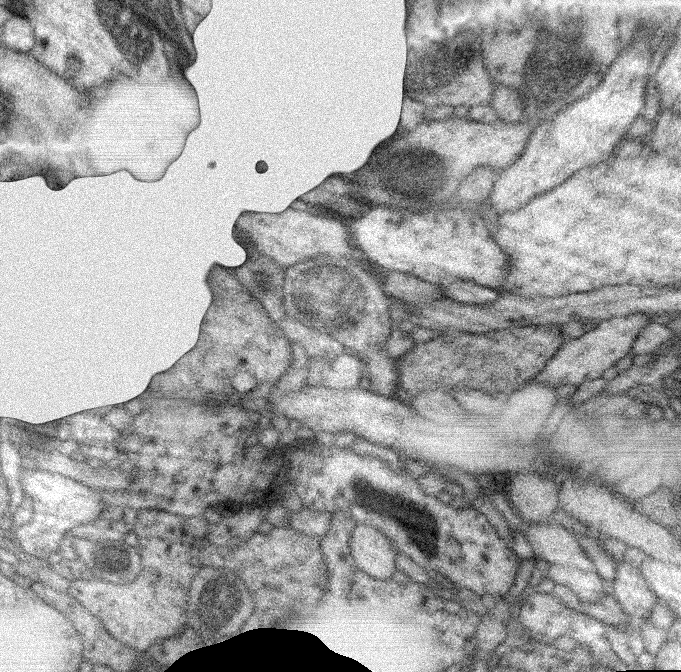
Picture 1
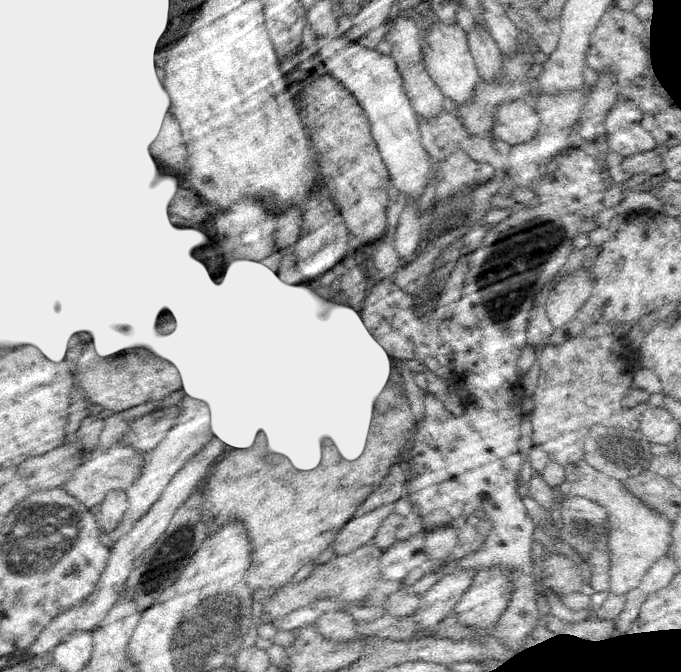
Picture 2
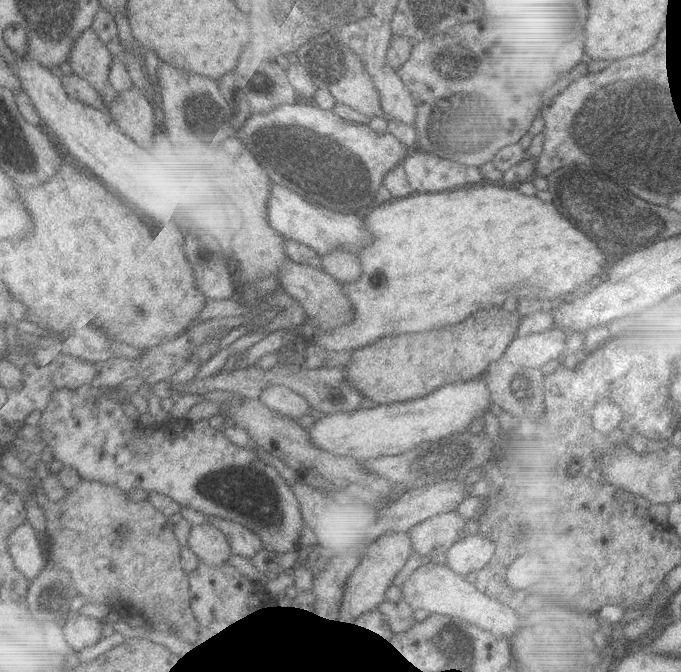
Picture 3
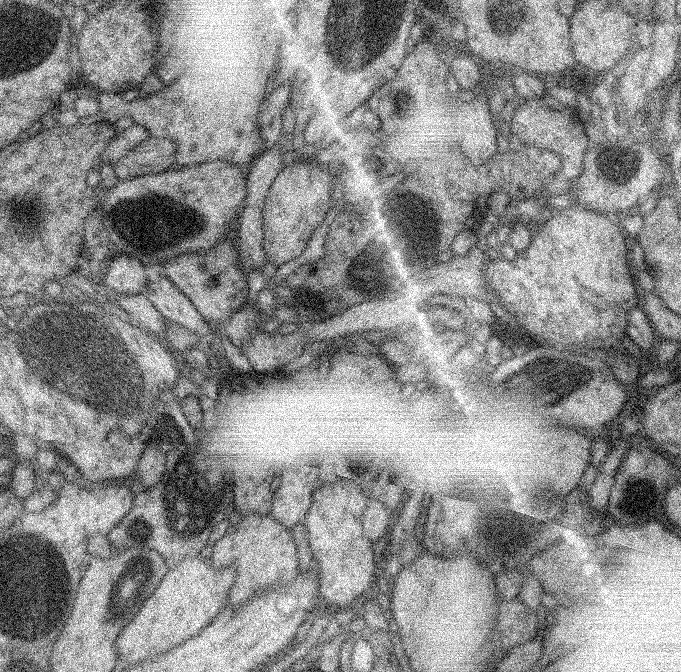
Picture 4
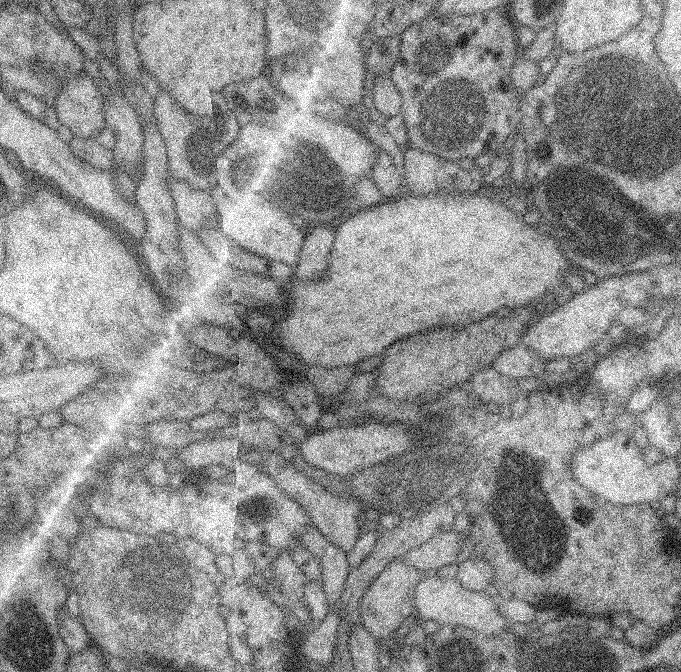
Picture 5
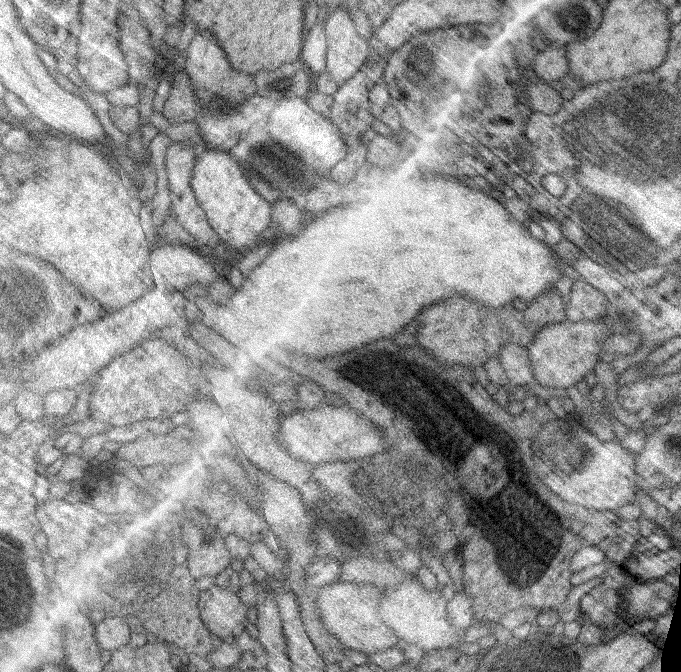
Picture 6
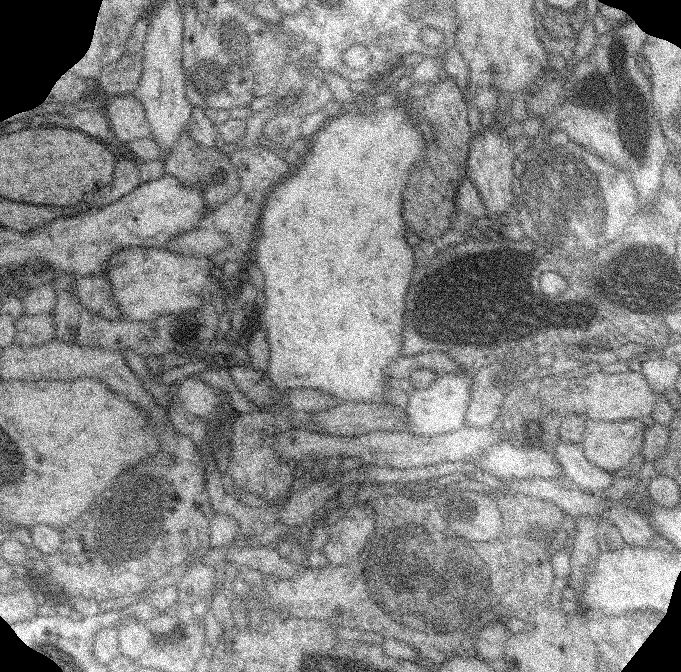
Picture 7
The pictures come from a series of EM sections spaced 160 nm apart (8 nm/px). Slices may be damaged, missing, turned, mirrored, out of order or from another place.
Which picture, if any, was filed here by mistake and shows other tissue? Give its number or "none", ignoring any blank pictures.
4

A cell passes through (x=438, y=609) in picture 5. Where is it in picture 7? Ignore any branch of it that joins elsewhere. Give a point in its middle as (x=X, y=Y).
(x=533, y=412)

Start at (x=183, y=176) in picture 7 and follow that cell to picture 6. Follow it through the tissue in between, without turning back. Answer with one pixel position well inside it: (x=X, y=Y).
(x=351, y=105)

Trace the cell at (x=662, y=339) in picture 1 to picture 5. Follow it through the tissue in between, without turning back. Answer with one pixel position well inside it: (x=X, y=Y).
(x=519, y=363)

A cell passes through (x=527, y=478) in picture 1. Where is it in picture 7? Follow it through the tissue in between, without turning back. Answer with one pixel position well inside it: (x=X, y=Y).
(x=612, y=444)

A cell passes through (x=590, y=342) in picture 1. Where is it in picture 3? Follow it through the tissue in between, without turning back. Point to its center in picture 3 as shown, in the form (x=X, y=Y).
(x=389, y=430)

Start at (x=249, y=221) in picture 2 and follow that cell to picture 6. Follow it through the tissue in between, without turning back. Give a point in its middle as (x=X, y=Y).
(x=237, y=214)

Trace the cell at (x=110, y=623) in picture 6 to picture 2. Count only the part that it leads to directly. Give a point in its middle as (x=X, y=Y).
(x=658, y=426)

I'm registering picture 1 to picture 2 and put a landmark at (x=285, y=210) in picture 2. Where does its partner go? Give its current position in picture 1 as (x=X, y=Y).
(x=460, y=279)

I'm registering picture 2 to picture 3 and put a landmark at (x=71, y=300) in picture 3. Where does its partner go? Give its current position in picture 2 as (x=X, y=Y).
(x=305, y=496)

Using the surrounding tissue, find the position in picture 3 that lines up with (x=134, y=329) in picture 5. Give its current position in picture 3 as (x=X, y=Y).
(x=154, y=263)

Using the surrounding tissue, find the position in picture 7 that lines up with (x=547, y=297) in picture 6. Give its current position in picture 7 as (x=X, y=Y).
(x=451, y=107)

